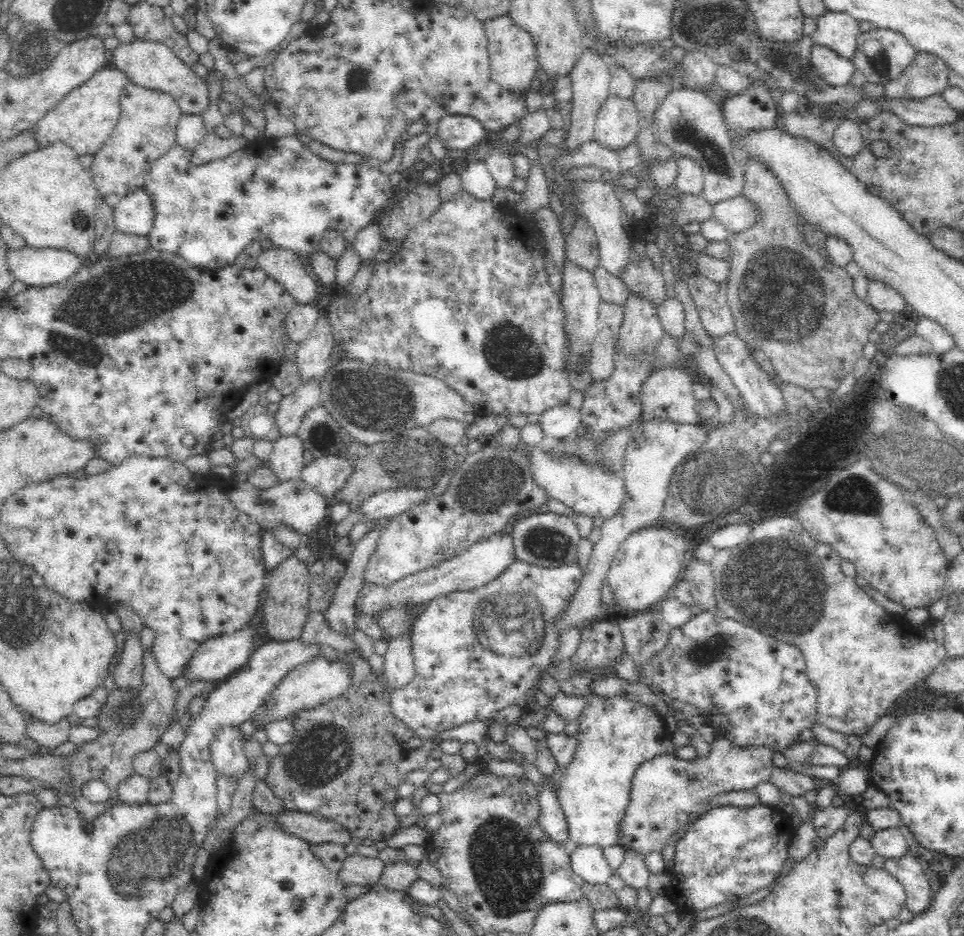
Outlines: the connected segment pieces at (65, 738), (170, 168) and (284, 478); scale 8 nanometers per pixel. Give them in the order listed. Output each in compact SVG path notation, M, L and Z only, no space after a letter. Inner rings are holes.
M24 716L29 738L39 746L56 748L69 742L71 725L67 718L55 724L46 724L36 720L33 716Z
M286 136L286 138L272 138L265 140L255 140L248 144L244 148L240 148L237 152L226 156L225 158L220 158L219 160L212 160L206 162L202 165L194 165L191 162L191 152L182 149L180 146L172 146L166 154L158 161L154 161L153 166L147 173L147 178L145 179L144 190L146 190L150 197L152 197L152 202L154 203L154 226L152 230L148 233L148 239L151 249L156 251L161 251L164 253L174 254L180 256L186 263L190 266L194 266L199 269L204 270L214 270L222 268L222 266L232 266L238 259L238 256L246 251L248 246L251 246L254 242L261 242L264 239L268 239L273 246L289 249L297 253L298 256L302 255L307 260L304 263L306 266L309 264L308 258L314 250L319 250L320 240L322 235L328 230L332 229L339 232L346 242L346 250L341 260L337 262L337 269L335 270L335 280L333 285L338 286L350 286L350 282L354 280L354 276L364 260L358 255L358 252L354 249L354 242L356 241L356 236L360 230L364 230L368 224L374 221L377 214L383 209L387 208L390 204L390 198L393 194L394 187L390 183L390 176L372 168L371 165L367 163L364 164L346 164L345 162L328 162L320 158L309 150L300 140L295 136Z
M273 436L273 451L266 465L276 475L277 482L288 482L304 468L302 443L294 436Z

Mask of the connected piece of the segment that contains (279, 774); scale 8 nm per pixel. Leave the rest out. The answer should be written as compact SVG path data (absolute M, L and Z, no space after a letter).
M360 652L357 654L340 654L340 658L353 665L352 686L346 690L346 694L342 694L342 696L338 696L338 698L334 698L334 700L312 707L311 709L299 710L293 714L294 716L289 720L290 723L294 725L294 736L286 745L279 746L279 753L270 762L265 782L271 788L272 792L282 800L284 808L288 810L318 815L330 821L337 822L346 828L346 830L349 830L352 835L356 835L360 839L368 838L373 841L385 841L387 838L390 838L390 836L396 834L396 828L399 821L395 817L395 812L393 811L394 803L397 801L395 788L404 778L397 771L397 762L402 755L406 754L408 748L406 744L415 735L406 727L406 724L398 720L392 712L390 700L391 690L386 687L383 676L372 673L370 664L368 664L364 658L362 659L360 657Z

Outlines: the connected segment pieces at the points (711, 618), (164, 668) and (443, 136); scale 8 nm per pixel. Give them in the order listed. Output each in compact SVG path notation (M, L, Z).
M702 611L700 614L696 614L696 616L690 616L690 620L684 626L672 630L672 634L670 634L670 638L666 641L664 648L660 652L656 652L654 656L650 656L644 664L638 664L636 670L638 671L637 682L641 682L642 685L645 684L646 687L652 690L659 690L659 692L666 694L666 696L672 699L680 700L680 702L686 702L686 704L694 706L698 710L697 716L702 717L702 720L712 727L716 737L726 738L735 745L744 748L764 746L769 748L773 753L782 753L782 750L790 748L805 730L812 731L814 725L819 723L817 690L812 685L810 677L808 677L806 660L803 653L798 649L798 646L793 646L791 642L776 640L776 638L759 632L750 626L745 626L732 618L723 617L718 612Z
M178 630L154 634L153 654L162 675L174 679L186 675L190 662L201 642L198 638L188 638Z
M446 115L438 120L437 135L447 150L473 150L483 143L486 130L476 119L463 115Z

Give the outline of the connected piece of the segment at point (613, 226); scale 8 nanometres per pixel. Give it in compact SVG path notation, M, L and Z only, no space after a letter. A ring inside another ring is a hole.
M576 181L580 213L586 217L589 225L595 230L599 247L599 266L606 269L608 274L622 279L622 274L629 265L630 250L633 239L623 226L623 211L618 198L614 195L614 183L602 181Z

